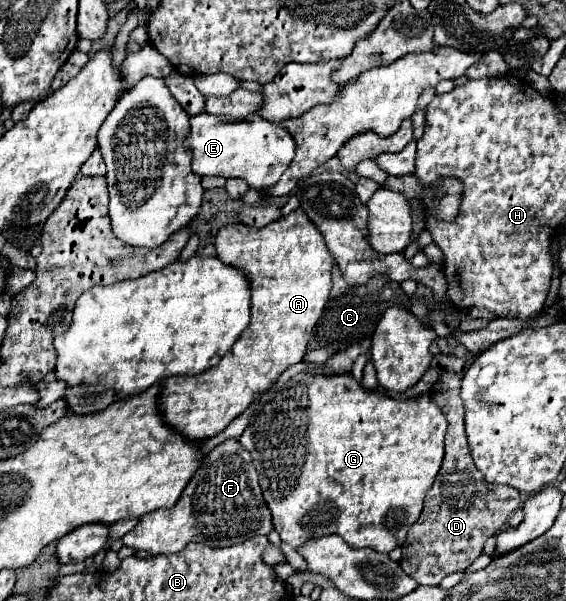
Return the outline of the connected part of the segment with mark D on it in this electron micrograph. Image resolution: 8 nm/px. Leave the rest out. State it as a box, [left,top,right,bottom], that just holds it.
[400,371,522,585]

